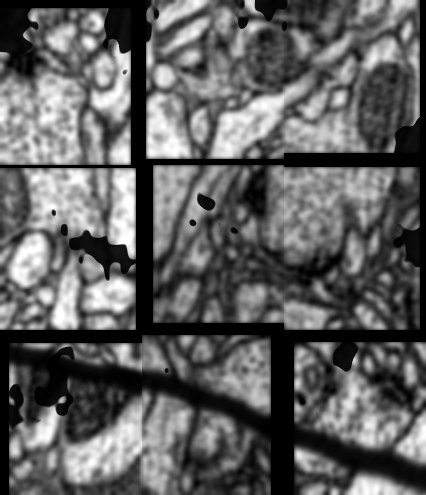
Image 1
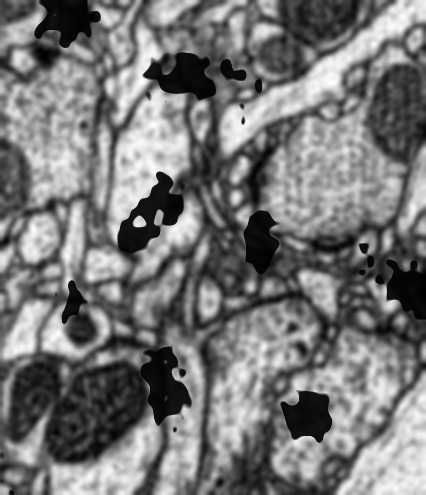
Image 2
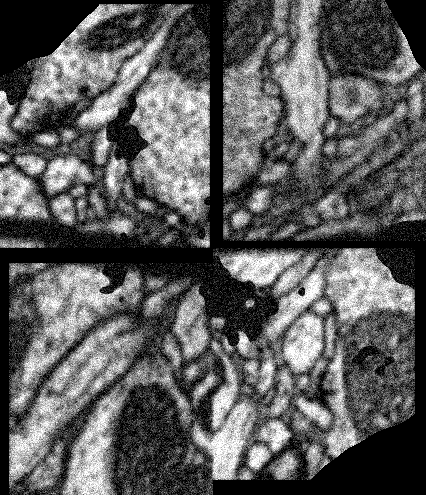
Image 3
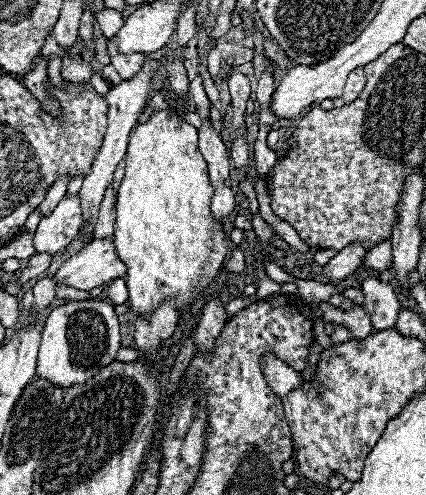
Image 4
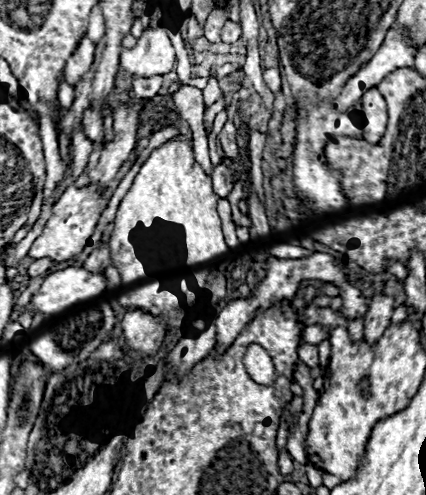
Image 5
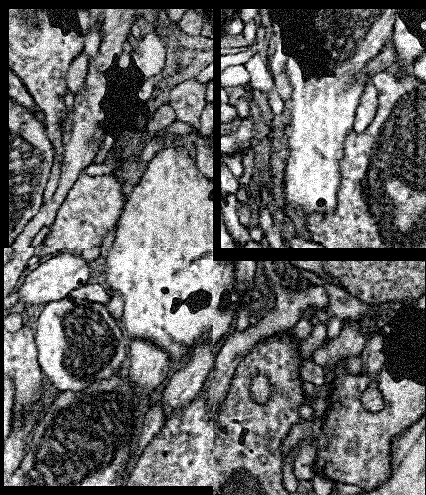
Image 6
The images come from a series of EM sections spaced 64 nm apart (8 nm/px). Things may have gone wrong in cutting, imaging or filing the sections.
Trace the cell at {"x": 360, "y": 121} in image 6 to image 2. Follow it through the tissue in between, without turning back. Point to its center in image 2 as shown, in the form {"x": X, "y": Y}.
{"x": 355, "y": 82}

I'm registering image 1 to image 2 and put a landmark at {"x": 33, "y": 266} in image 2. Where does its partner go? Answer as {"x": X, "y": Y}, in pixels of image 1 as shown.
{"x": 25, "y": 291}

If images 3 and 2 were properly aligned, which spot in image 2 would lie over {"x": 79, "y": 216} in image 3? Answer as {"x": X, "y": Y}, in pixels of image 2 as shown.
{"x": 346, "y": 310}

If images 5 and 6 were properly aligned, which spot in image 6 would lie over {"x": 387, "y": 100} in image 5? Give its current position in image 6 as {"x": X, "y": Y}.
{"x": 378, "y": 92}

